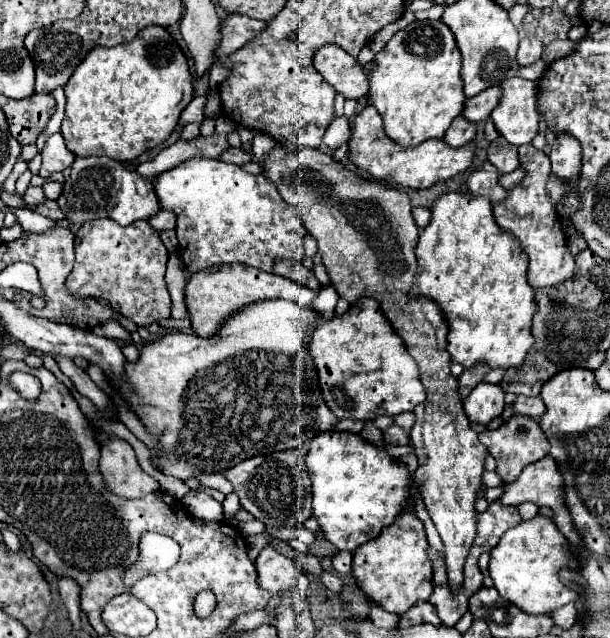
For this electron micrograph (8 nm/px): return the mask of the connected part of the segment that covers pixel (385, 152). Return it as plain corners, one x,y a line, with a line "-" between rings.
372,105
364,107
362,113
356,115
354,125
352,125
352,135
348,141
348,151
350,151
350,163
356,165
358,169
366,171
368,175
372,175
376,181
384,181
390,185
402,185
402,187
410,187
410,189
428,189
438,181
446,181
446,179
466,171
474,157
472,143
468,143
460,149
450,149
442,139
432,139
432,141
424,141
424,145
418,145
412,149
402,149
400,145
392,143
386,137
382,119

